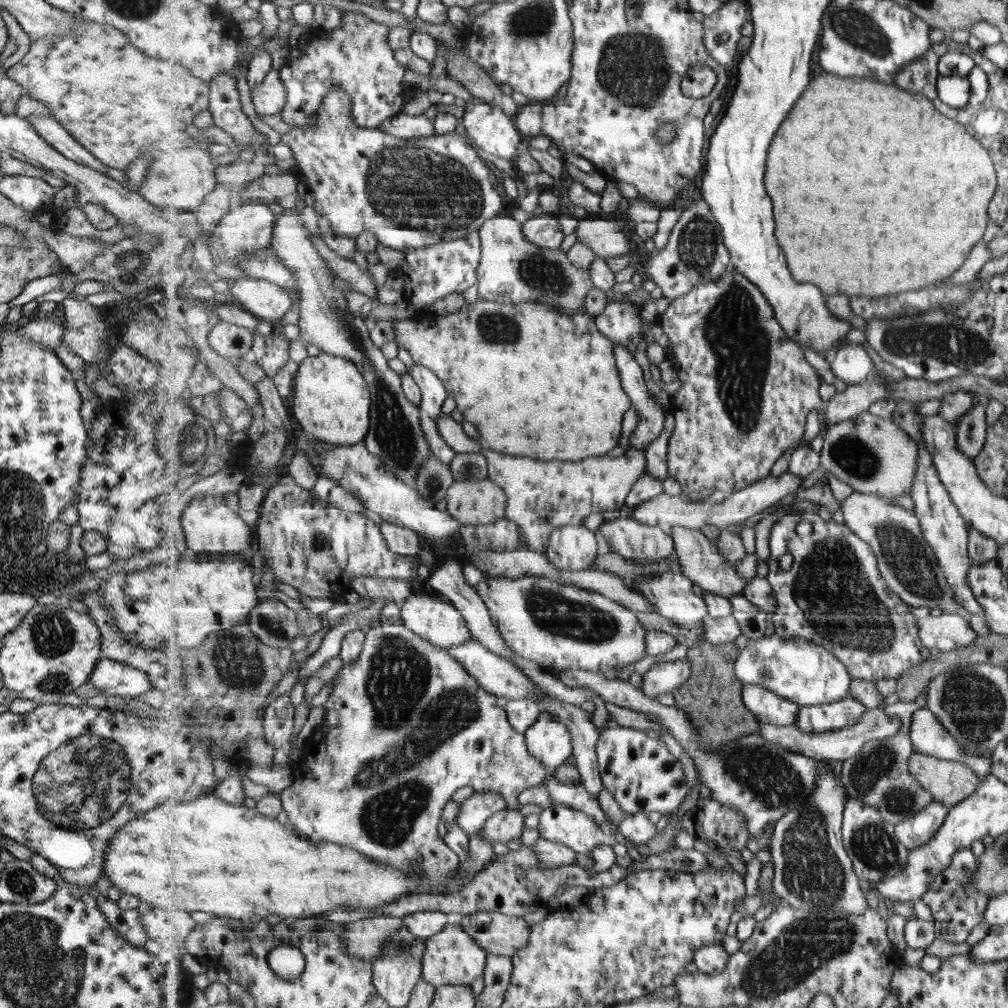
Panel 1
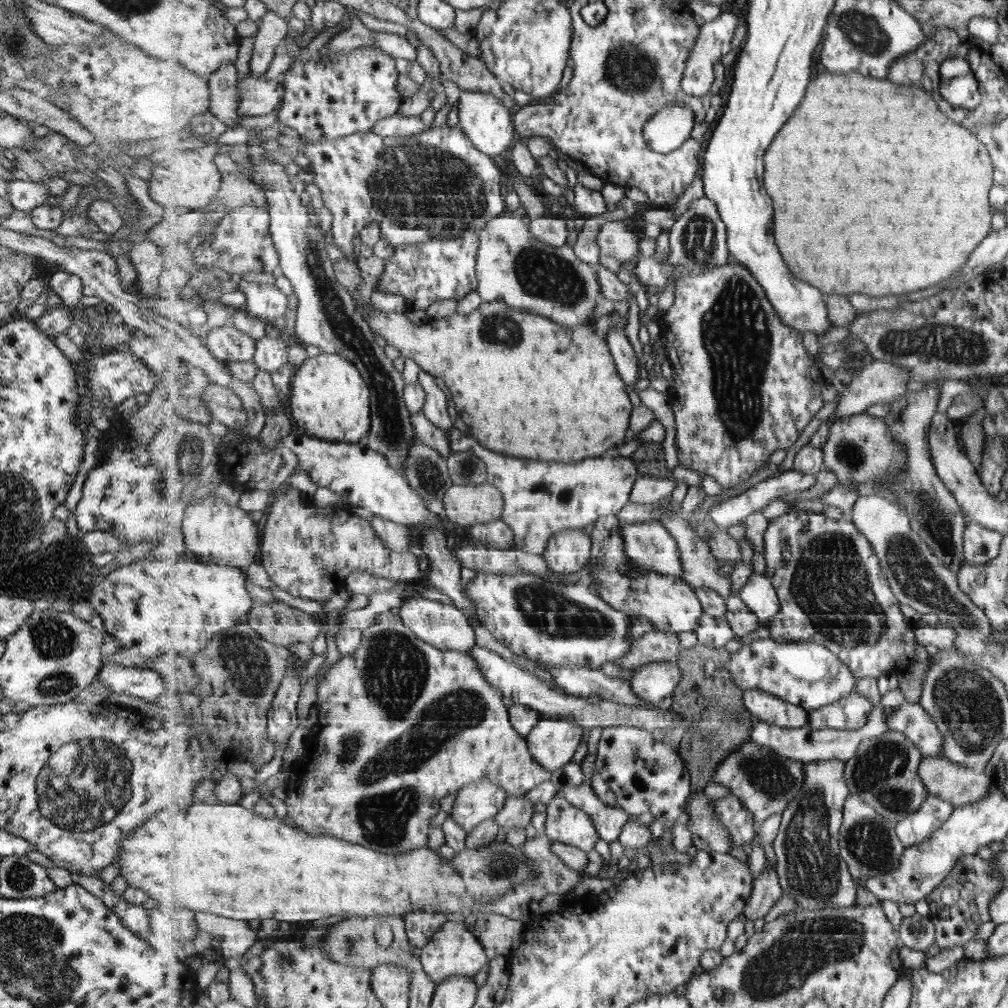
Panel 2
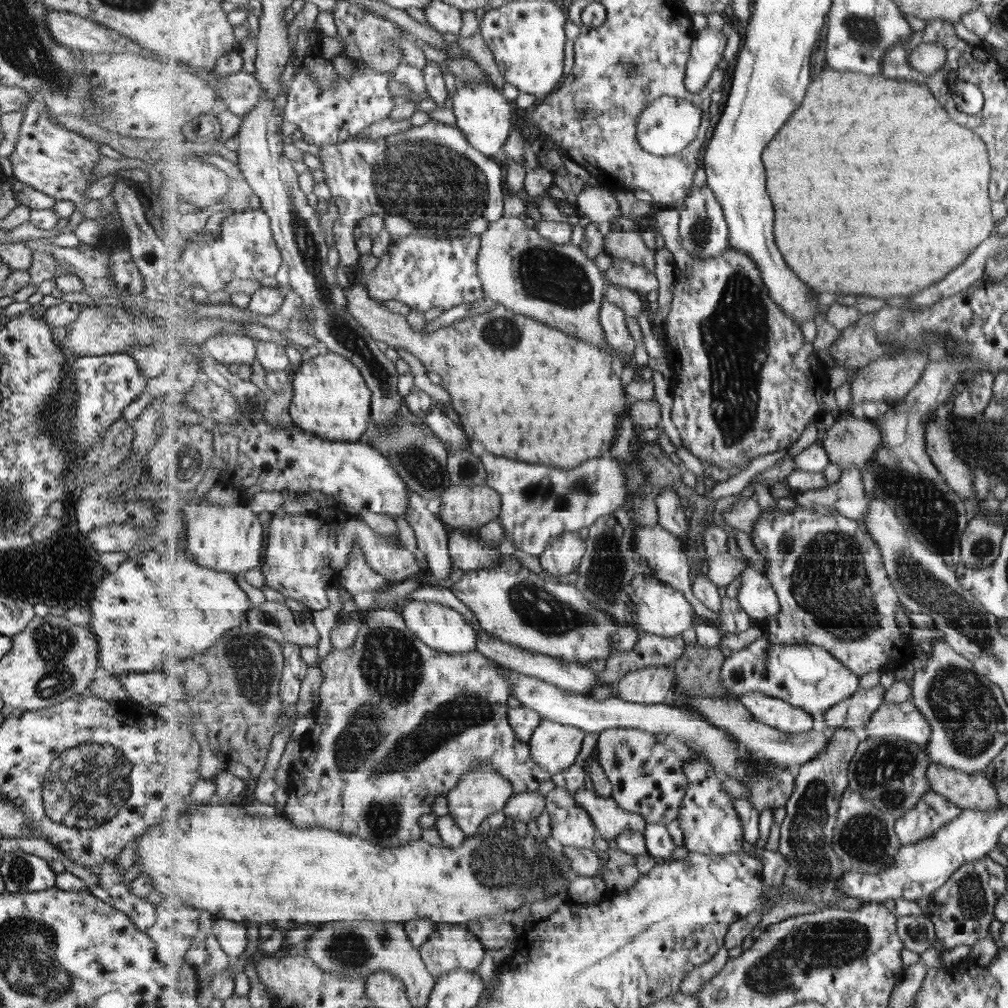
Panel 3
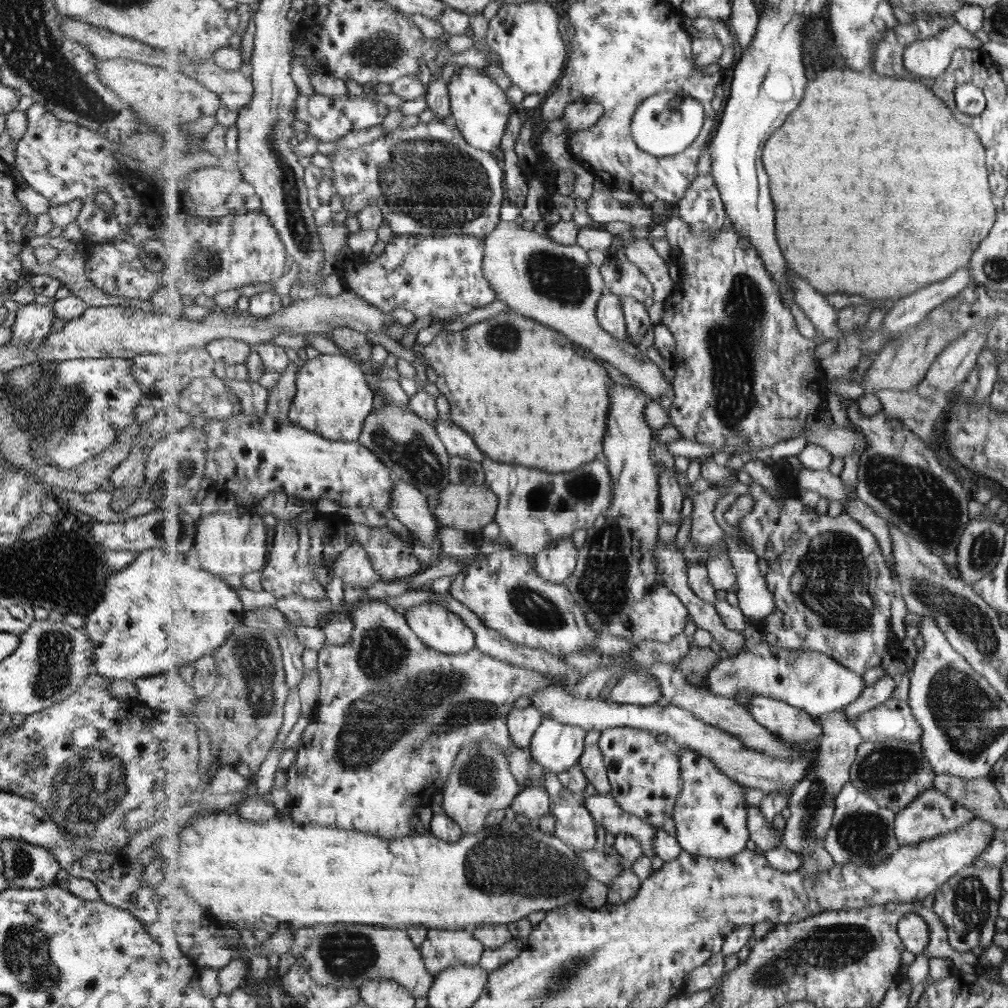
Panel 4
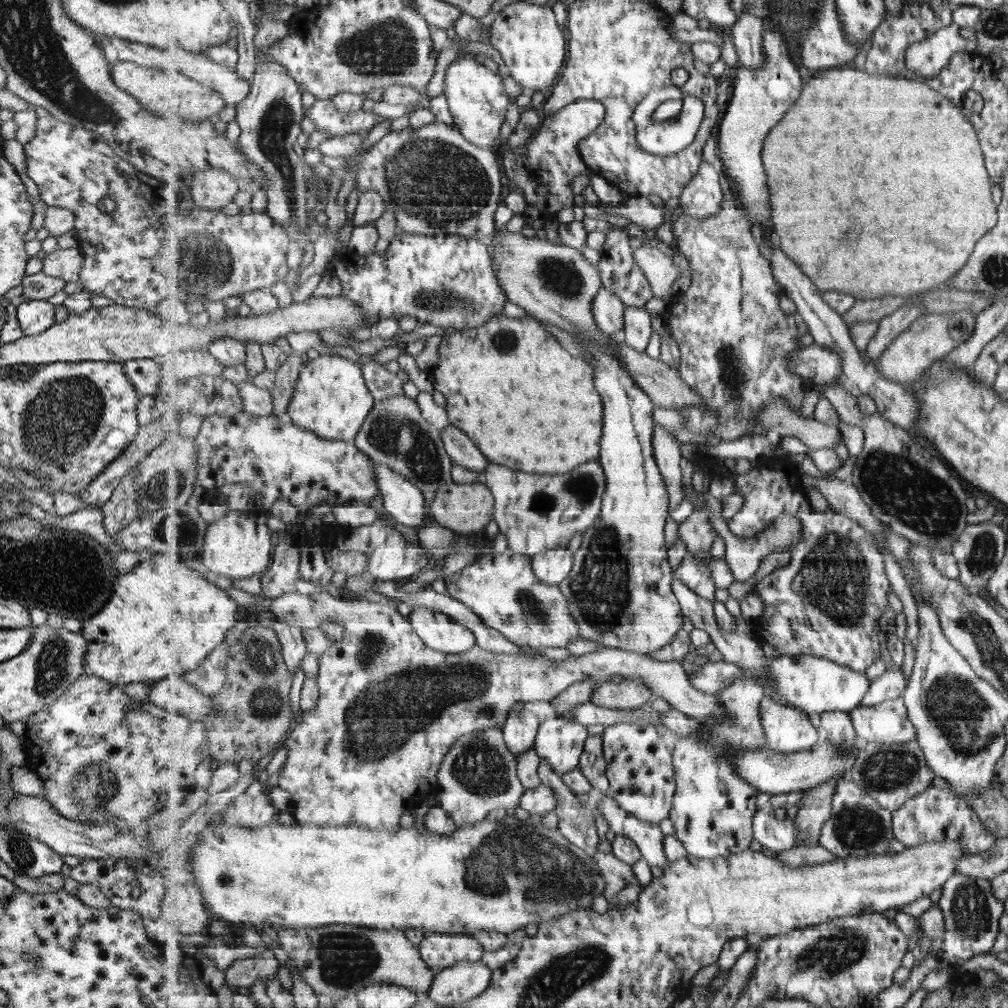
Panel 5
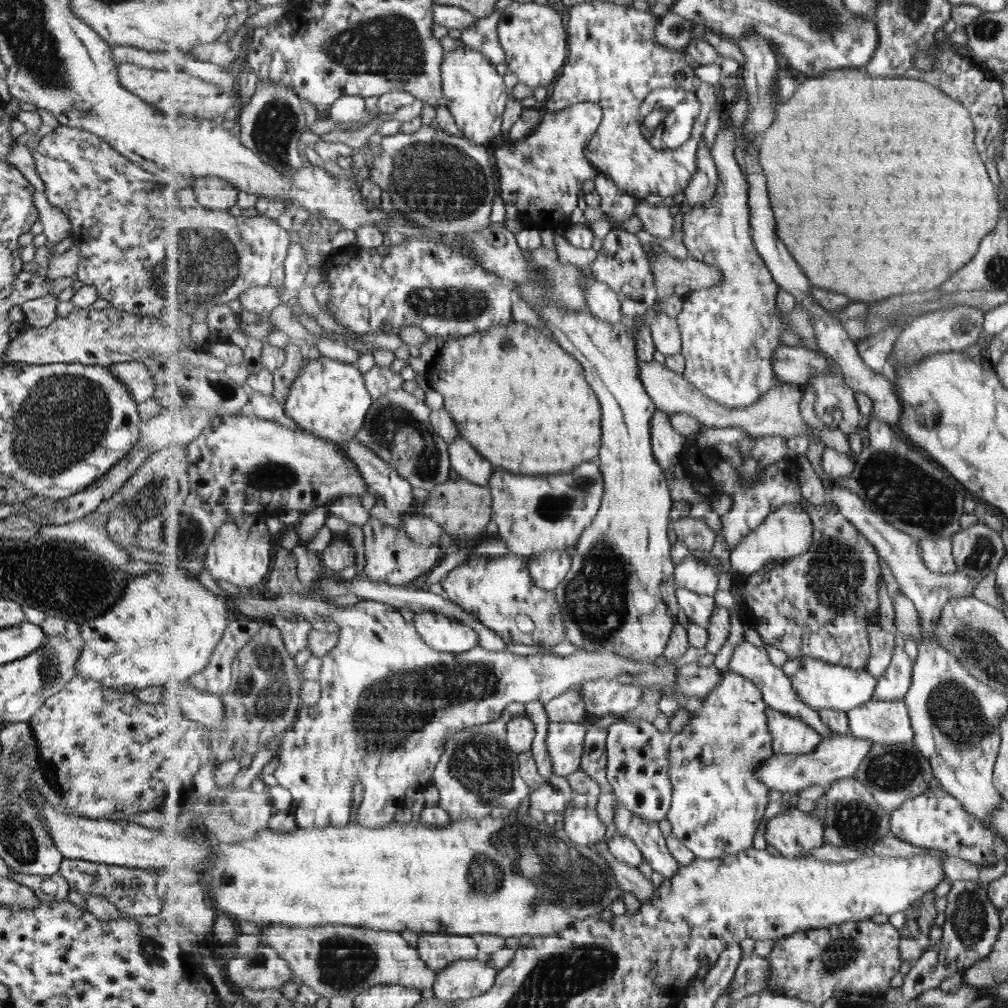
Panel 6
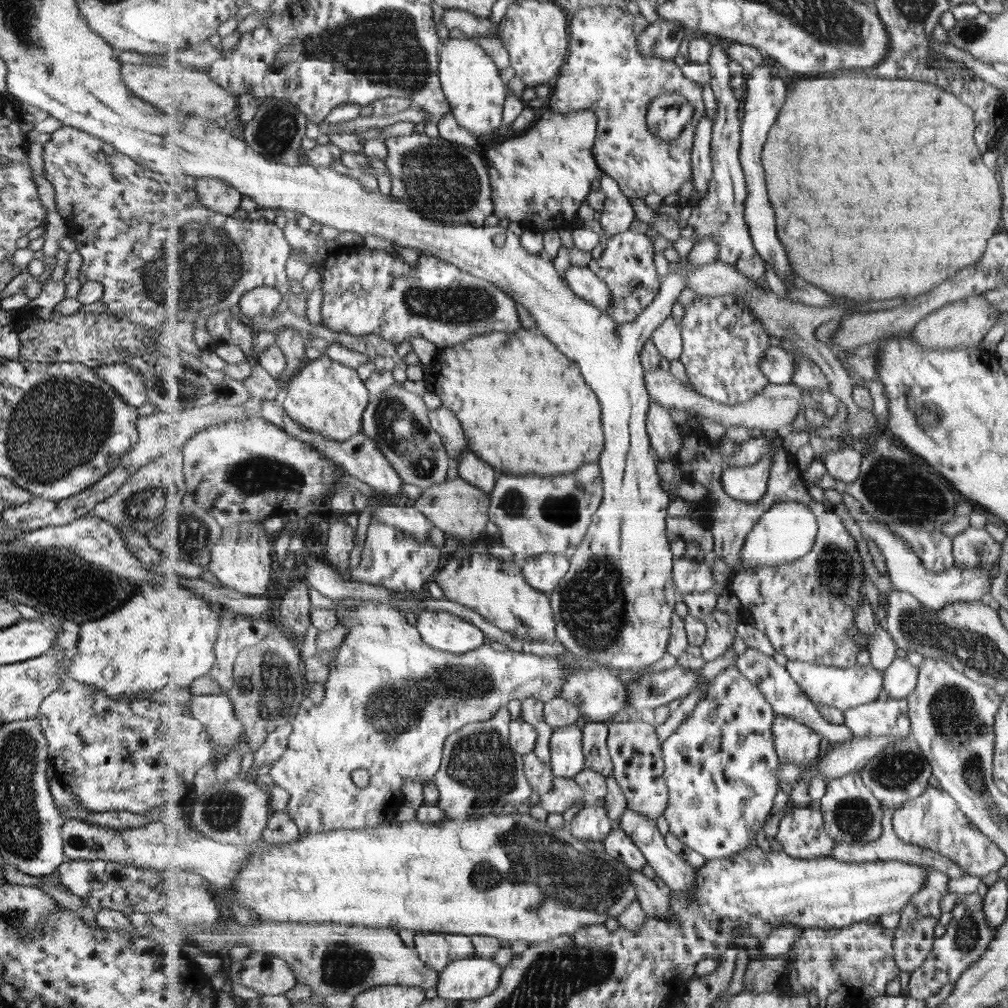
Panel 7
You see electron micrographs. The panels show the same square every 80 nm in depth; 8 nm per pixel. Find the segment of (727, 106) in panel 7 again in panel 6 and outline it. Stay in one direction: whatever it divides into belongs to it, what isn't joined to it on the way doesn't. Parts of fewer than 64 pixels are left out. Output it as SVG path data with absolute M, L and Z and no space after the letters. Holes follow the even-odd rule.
M727 119L726 127L721 129L711 150L720 174L715 199L703 207L692 207L691 212L683 216L681 224L682 242L689 256L720 268L724 279L720 285L710 289L689 291L683 297L682 310L677 315L682 332L681 353L686 362L684 377L701 393L731 409L756 404L769 390L784 384L777 378L773 363L775 351L783 345L781 334L788 335L790 330L788 318L777 309L780 286L775 282L766 260L755 246L751 224L750 184L736 157L737 139L734 127L728 124Z

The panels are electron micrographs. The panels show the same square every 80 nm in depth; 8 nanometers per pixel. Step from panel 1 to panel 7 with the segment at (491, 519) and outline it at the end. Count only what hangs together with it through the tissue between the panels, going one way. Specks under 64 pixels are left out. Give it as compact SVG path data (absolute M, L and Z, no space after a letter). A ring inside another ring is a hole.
M452 475L447 481L426 489L420 487L420 490L420 496L410 503L428 516L435 524L435 528L443 534L448 534L459 541L477 538L479 534L486 532L487 523L490 521L492 497L484 490L473 486L458 475Z

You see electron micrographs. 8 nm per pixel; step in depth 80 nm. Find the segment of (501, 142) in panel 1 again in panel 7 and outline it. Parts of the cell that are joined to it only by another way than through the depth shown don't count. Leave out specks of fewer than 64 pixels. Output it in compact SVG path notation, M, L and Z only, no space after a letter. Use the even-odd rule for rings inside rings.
M463 35L449 38L439 46L440 81L458 123L476 136L487 136L501 128L504 104L509 95L505 80L495 60L481 47L477 39Z

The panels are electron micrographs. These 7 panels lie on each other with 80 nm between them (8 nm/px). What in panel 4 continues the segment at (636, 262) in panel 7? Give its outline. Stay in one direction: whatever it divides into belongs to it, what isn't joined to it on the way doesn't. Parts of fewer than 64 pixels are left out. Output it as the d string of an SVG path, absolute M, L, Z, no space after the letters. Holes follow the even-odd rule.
M615 235L612 246L605 252L606 260L600 267L607 290L621 298L637 297L643 303L654 296L654 284L623 250L619 235Z

